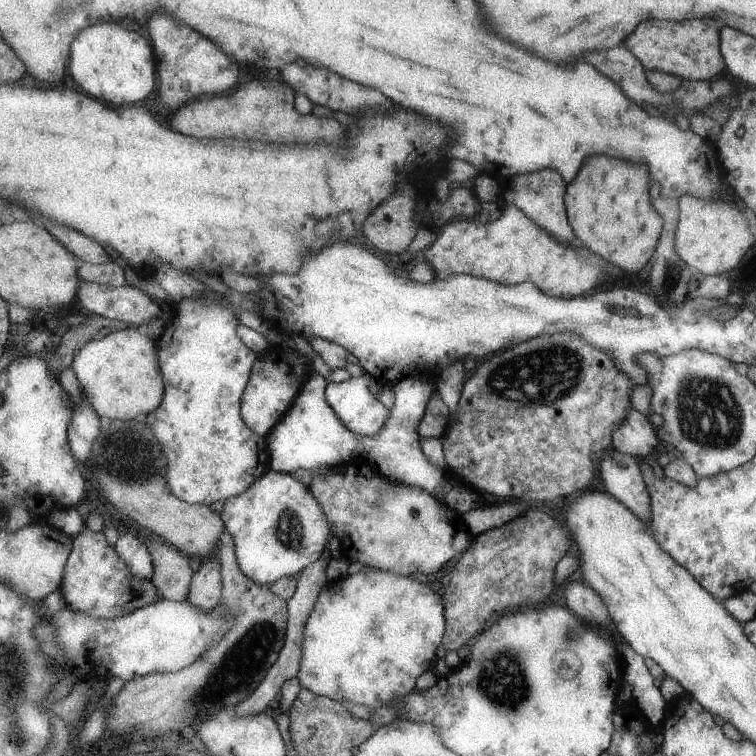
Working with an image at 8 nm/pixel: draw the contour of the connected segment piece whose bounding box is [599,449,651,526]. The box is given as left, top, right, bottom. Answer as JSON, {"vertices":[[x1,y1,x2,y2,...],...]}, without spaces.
{"vertices":[[609,449,607,454,601,454,599,474,606,491,617,498,623,506,641,518,641,522,649,524,649,493,641,478,640,466,629,454,619,454,617,450]]}

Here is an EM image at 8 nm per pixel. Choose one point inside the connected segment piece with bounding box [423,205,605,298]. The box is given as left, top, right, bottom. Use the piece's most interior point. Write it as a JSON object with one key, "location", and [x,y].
{"location":[511,249]}

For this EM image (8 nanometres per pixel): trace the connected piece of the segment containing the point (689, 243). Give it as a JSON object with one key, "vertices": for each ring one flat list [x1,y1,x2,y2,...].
{"vertices":[[687,194,679,197,679,220,675,228,675,254,695,272,705,275,719,275,729,272,739,264,743,254,753,244,753,234,745,216,739,212,737,204,729,200,701,200]]}

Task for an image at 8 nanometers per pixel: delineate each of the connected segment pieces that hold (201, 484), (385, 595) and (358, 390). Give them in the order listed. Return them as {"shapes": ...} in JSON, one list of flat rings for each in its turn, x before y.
{"shapes":[[[207,287,205,292,211,294,211,296,183,298,181,302,178,302,174,306,174,315,172,318,168,323,162,326,162,333,157,337,157,346,161,349,159,353,160,371,164,381,164,396,161,398,160,405,157,406,155,410,151,410,151,414,145,415,147,426,153,430,153,436,157,438,157,442,159,442,163,454,167,454,167,466,165,467,165,474,163,474,165,480,167,480,167,486,169,486,169,490,172,491,175,498,179,498,189,504,213,504,216,500,225,502,227,498,241,494,243,490,247,489,249,485,253,484,253,482,267,472,270,461,267,440,265,440,264,437,253,434,253,430,249,430,249,427,245,426,244,419,240,416,241,394,248,384,253,360,255,360,255,351,250,351,247,346,239,340,239,336,235,336,235,328,237,328,237,324,240,324,240,322,237,322,235,314,233,314,231,310,223,308,221,298,217,296,215,291]],[[363,569,355,574,345,575,334,581,329,581,325,584,317,598,315,604,311,606,311,612,305,618,305,624,301,630,301,656,299,656,299,670,295,674,299,682,300,688,305,688,317,696,324,696,335,700,335,702,344,701,351,702,355,706,367,706,377,708,389,706,389,702,397,696,407,694,413,688,415,678,423,672,423,670,431,670,435,663,435,648,439,644,439,640,444,637,444,610,441,596,435,594,427,584,419,584,417,580,413,580,409,576,401,576,398,574,391,574,381,569]],[[363,373,359,378,350,377,340,383,329,383,324,389,325,402,332,407,337,418,340,419,343,427,357,436,374,436,388,420,389,410,387,410,378,399,374,398,367,388,368,381,372,380,368,373]]]}

